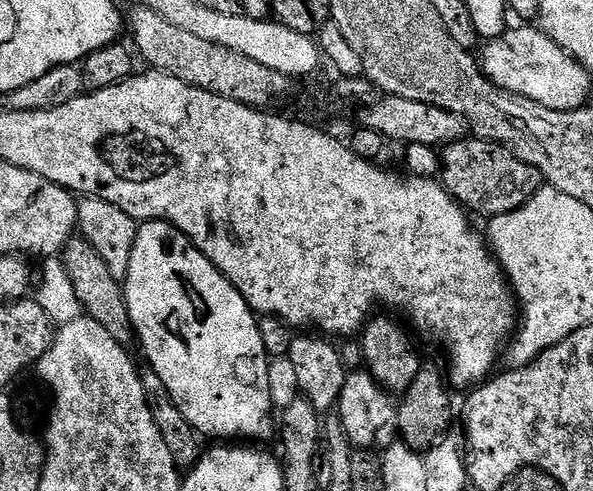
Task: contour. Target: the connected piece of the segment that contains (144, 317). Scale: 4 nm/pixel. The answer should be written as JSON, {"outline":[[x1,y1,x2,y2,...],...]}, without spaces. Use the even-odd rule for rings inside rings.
{"outline":[[145,221,137,228,135,245,131,249,131,265,127,269,127,277,123,280,123,290,125,292,125,304,129,310,129,316,133,322,136,342,141,343,145,350,145,355,149,358,148,366,159,377,163,377,163,385,167,385,167,393,171,393,173,404,191,421,191,425,202,437,208,437,213,441,257,441,253,439,269,439,275,435,275,408,271,401,271,389,267,385,267,369,271,362,271,355,265,352,265,339,261,336,261,327,258,316,247,305,247,301,227,281,223,272,215,266,210,259,197,248,196,245,189,242,189,238,183,234,178,227,171,226,164,221]]}

